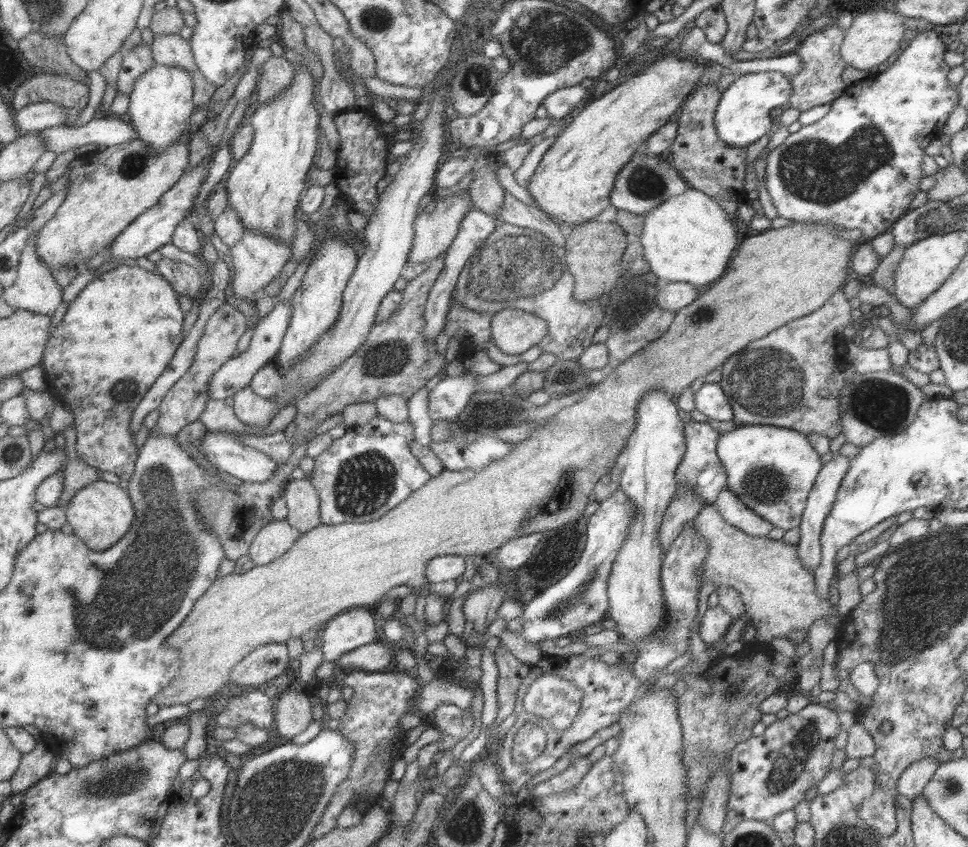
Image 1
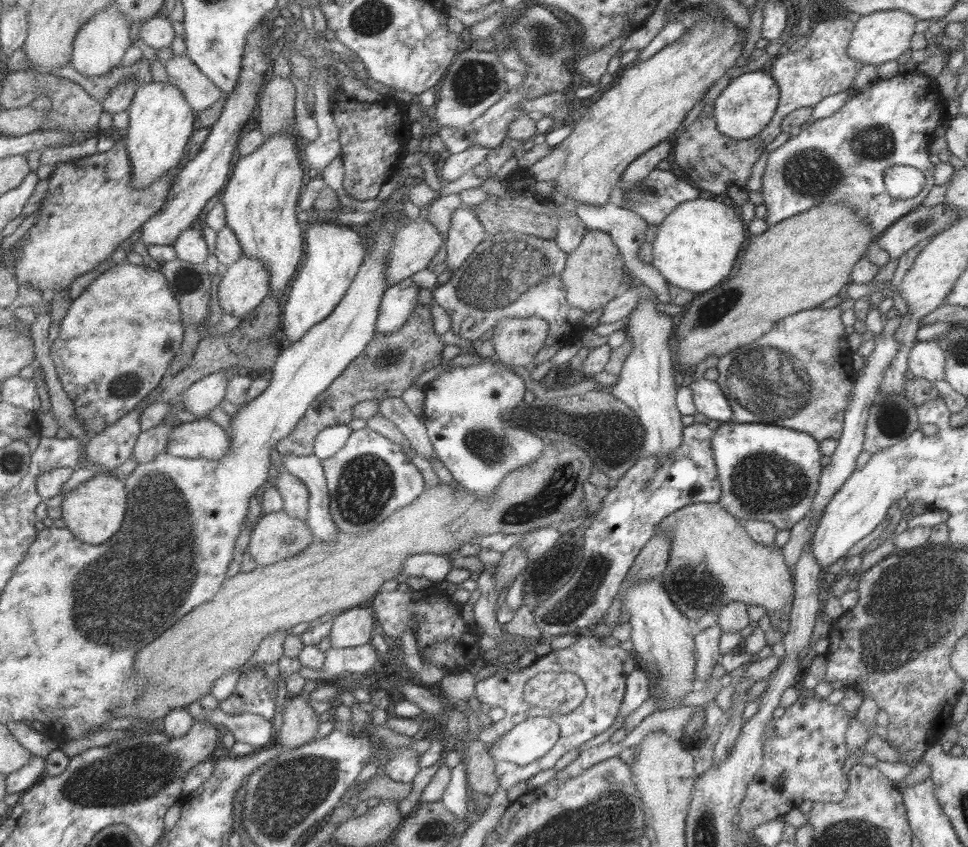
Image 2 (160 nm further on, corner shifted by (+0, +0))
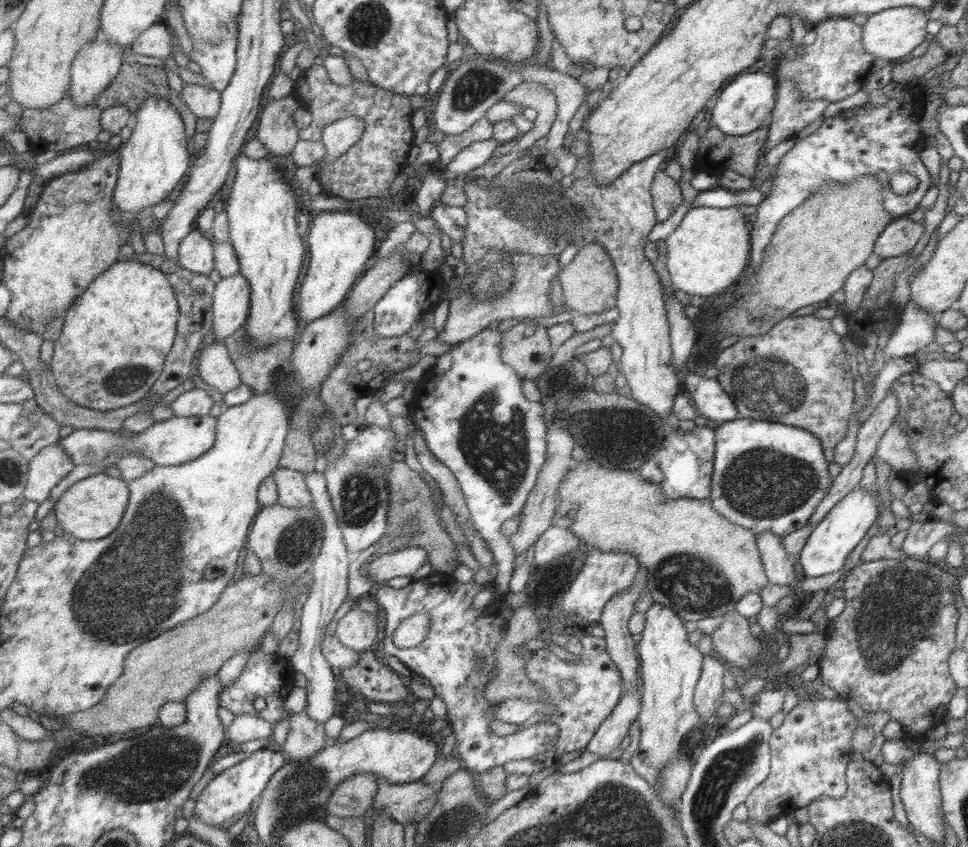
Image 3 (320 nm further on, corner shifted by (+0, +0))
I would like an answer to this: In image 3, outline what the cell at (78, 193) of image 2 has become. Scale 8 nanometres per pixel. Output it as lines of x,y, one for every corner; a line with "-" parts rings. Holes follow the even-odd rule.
120,151
99,153
95,164
46,182
34,211
27,219
28,225
6,240
1,254
1,257
5,257
2,283
12,294
6,320
17,328
25,332
45,332
49,323
58,317
60,310
74,304
77,296
81,296
95,278
117,264
121,258
121,245
125,242
129,244
129,233
132,231
115,225
111,218
111,211
119,210
114,196
120,180
121,163

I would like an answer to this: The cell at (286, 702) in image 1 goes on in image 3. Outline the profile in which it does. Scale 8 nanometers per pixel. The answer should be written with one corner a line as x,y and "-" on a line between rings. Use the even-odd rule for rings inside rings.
303,711
289,714
289,730
282,749
286,760
303,762
317,754
327,744
323,724
308,717

